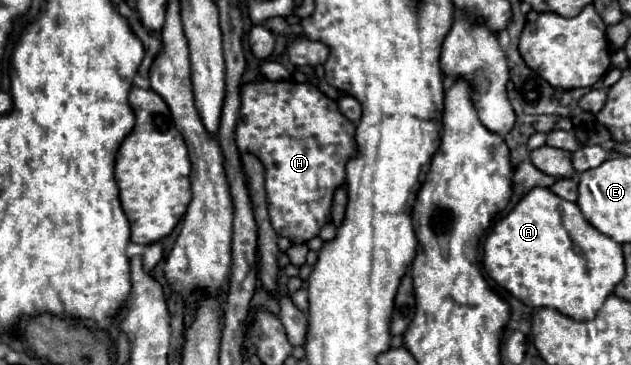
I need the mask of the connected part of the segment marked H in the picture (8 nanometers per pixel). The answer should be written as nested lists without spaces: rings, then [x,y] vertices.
[[[262,80],[262,82],[250,82],[250,84],[244,84],[242,86],[242,108],[240,108],[240,122],[238,122],[238,128],[236,128],[236,144],[240,148],[242,154],[254,154],[266,168],[266,192],[268,192],[268,210],[270,210],[270,222],[272,222],[272,228],[288,238],[292,244],[304,244],[308,242],[310,238],[318,236],[322,226],[330,222],[332,218],[332,200],[334,200],[334,192],[346,184],[346,164],[348,160],[352,160],[356,154],[358,154],[358,148],[356,148],[356,124],[350,122],[338,108],[338,104],[334,100],[330,100],[328,96],[324,96],[314,84],[310,82],[304,82],[304,84],[298,84],[298,82],[292,82],[292,80],[280,80],[280,82],[270,82],[270,80]]]

